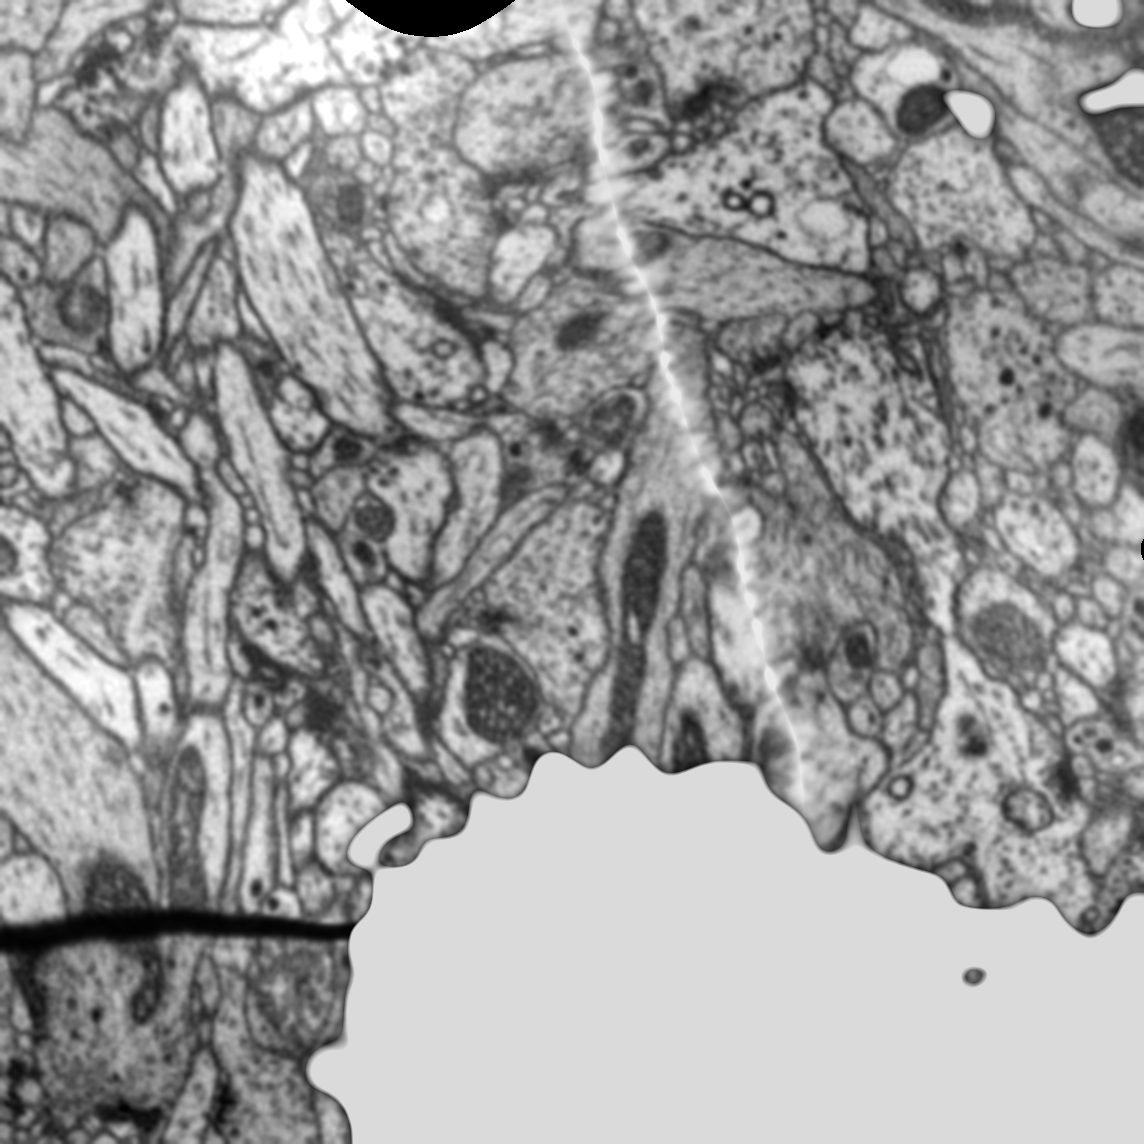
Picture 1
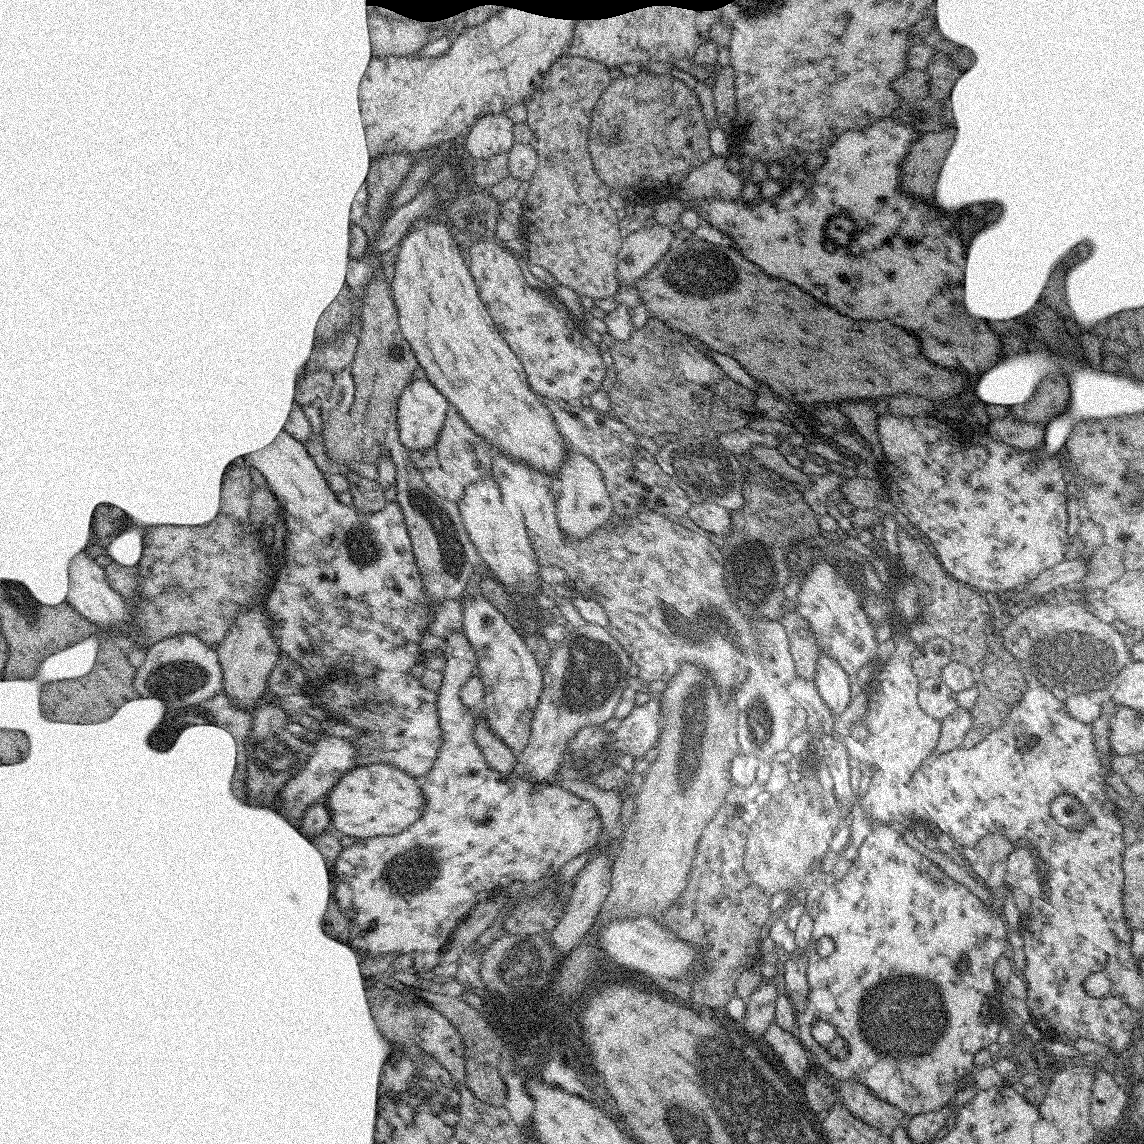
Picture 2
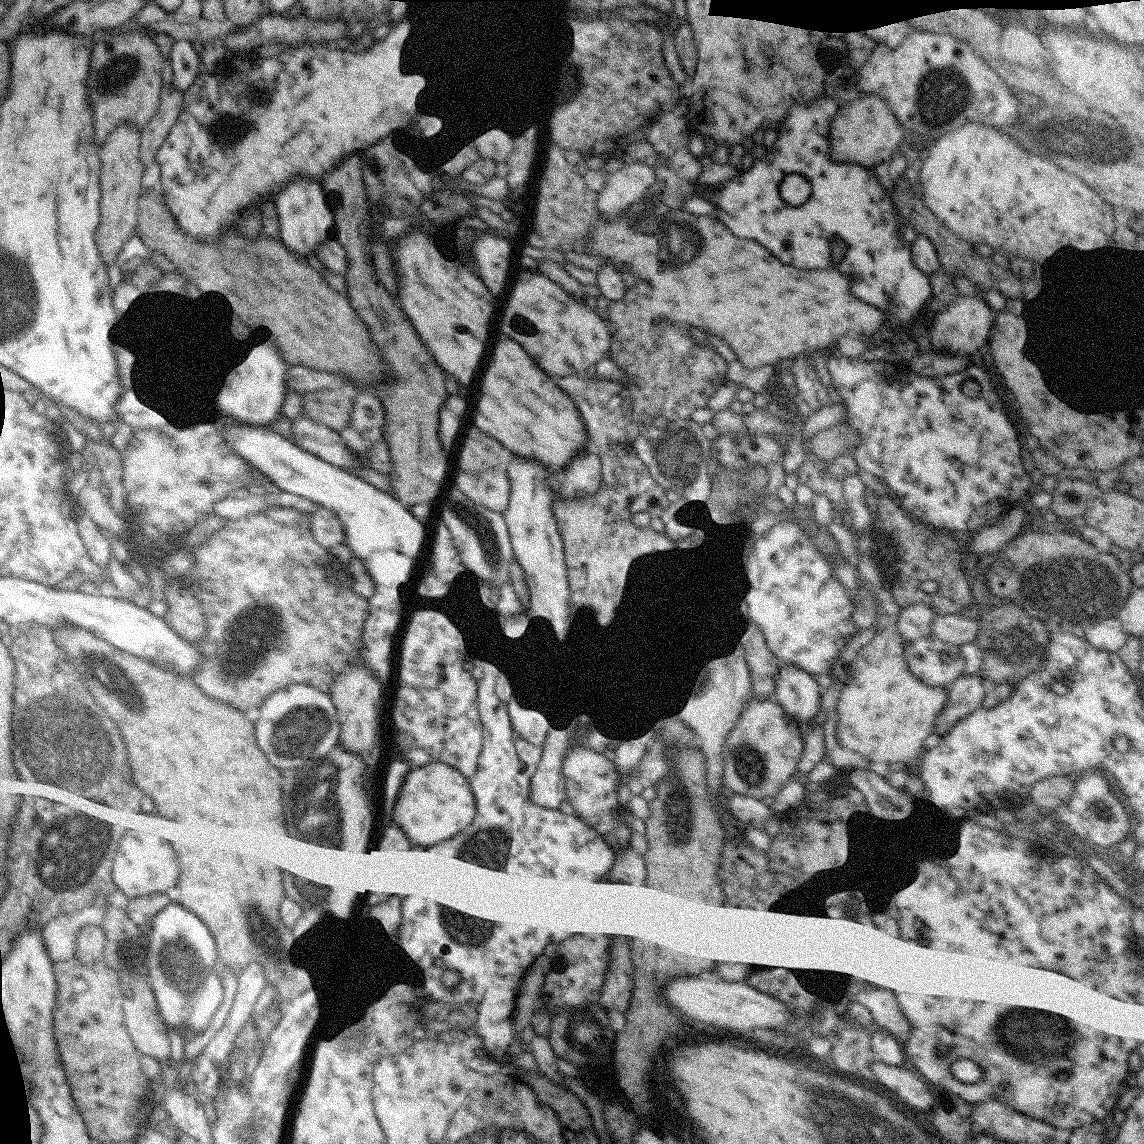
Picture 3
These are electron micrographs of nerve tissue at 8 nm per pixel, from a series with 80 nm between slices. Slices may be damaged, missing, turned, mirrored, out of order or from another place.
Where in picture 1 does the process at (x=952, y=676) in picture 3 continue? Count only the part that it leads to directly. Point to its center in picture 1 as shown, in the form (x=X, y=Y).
(x=864, y=718)

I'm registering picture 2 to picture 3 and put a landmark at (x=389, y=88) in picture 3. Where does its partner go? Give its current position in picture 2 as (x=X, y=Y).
(x=445, y=106)

